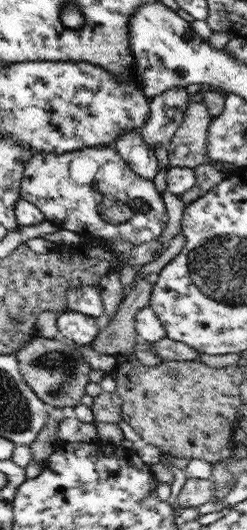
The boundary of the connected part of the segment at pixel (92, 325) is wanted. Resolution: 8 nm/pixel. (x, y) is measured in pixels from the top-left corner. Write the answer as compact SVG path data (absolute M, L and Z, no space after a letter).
M64 311L56 318L56 325L59 335L69 339L75 345L85 345L100 333L95 320L96 318L81 313Z

